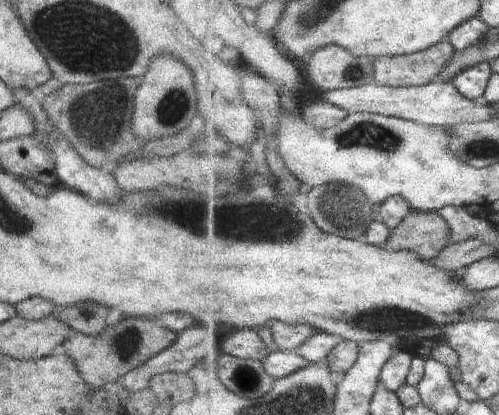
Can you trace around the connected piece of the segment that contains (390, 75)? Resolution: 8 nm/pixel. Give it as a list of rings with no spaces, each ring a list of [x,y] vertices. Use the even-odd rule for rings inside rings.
[[[442,41],[413,55],[380,57],[374,60],[375,83],[391,87],[415,87],[437,82],[457,51],[451,41]]]

